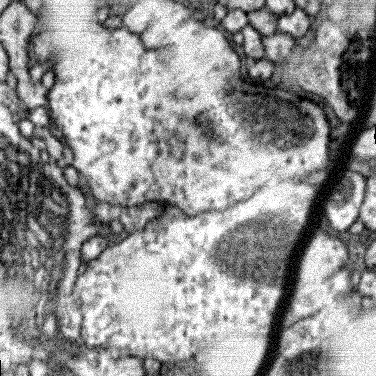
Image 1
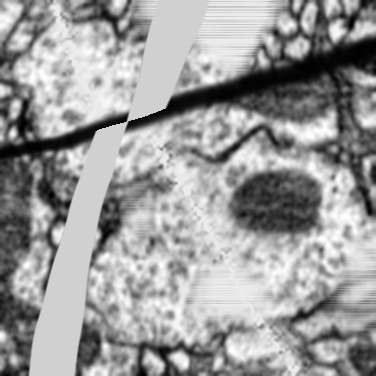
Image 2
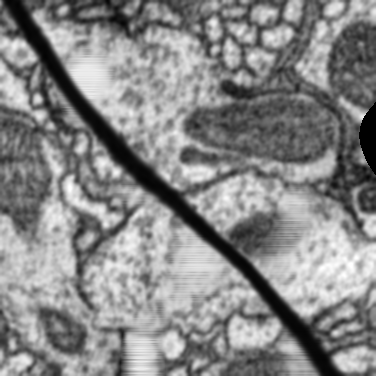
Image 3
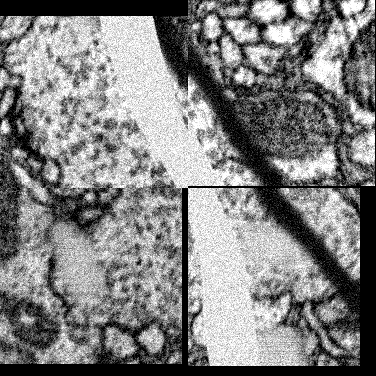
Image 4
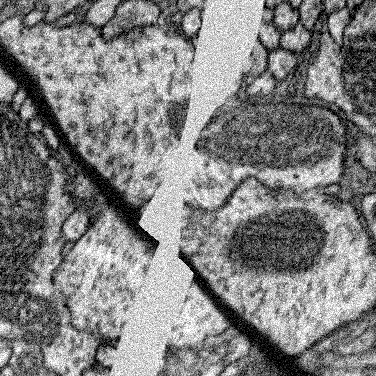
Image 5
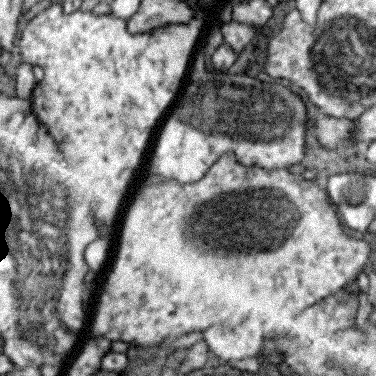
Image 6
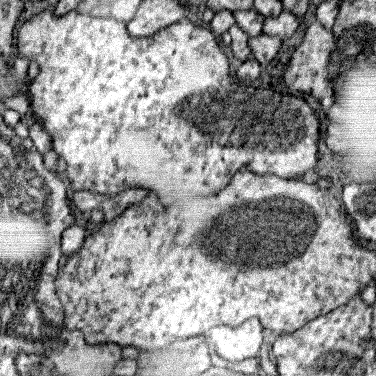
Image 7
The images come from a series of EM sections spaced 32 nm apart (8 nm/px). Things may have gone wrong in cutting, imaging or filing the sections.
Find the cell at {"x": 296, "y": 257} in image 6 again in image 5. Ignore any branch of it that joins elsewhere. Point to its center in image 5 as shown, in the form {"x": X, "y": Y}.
{"x": 282, "y": 264}

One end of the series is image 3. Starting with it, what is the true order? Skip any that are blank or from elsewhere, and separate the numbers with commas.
3, 4, 2, 5, 6, 7, 1

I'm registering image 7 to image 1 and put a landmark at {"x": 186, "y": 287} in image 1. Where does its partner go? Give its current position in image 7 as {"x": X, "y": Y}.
{"x": 163, "y": 274}

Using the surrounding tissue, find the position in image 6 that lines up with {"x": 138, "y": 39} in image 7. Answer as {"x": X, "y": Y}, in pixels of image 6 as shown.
{"x": 137, "y": 38}

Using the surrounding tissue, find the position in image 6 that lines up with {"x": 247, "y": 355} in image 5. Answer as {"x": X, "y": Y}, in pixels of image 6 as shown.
{"x": 204, "y": 366}

